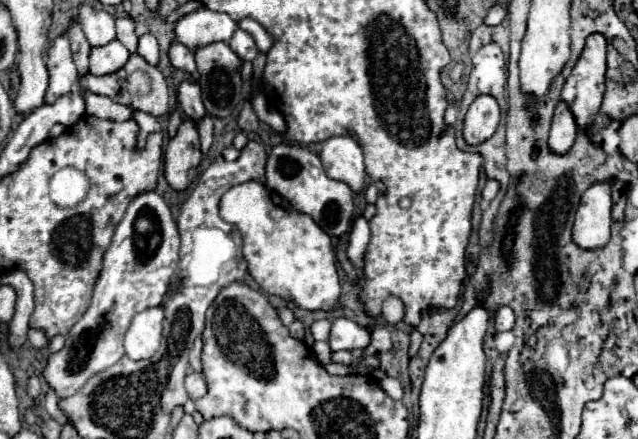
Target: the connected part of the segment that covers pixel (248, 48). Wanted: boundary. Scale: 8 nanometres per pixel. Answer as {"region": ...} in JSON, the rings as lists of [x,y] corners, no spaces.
{"region":[[[238,29],[232,35],[230,47],[238,53],[238,57],[242,57],[242,61],[252,61],[258,55],[258,49],[256,49],[256,43],[254,43],[252,35],[246,33],[246,31],[242,31],[242,29]]]}

